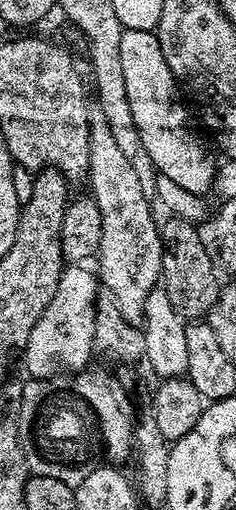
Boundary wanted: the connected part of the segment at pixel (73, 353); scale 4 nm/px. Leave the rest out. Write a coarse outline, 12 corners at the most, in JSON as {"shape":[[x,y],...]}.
{"shape":[[64,268],[21,353],[30,378],[78,373],[95,353],[101,285]]}

